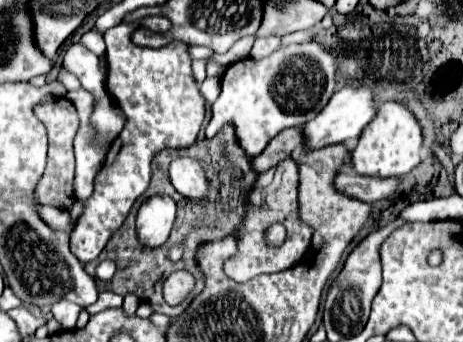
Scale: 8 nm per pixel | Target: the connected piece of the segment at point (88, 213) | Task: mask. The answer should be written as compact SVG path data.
M144 17L132 23L124 21L104 33L108 67L106 89L122 109L126 125L110 145L106 163L96 175L94 193L82 203L82 215L78 217L70 237L70 249L80 259L80 263L94 261L100 255L112 233L122 227L136 197L148 189L152 177L152 157L166 147L190 147L196 141L204 121L206 101L192 73L188 45L182 41L172 41L162 49L138 47L130 41L130 35L138 25L156 33L164 33L172 23L166 17Z

